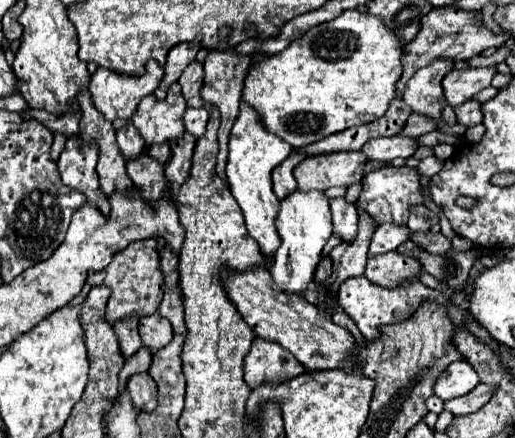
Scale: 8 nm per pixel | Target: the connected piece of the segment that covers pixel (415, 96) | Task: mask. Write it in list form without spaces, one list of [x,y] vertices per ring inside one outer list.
[[[436,60],[430,66],[420,68],[406,84],[402,100],[412,108],[412,112],[428,116],[434,120],[436,130],[448,136],[458,136],[464,134],[467,130],[461,124],[446,124],[442,122],[442,110],[446,106],[444,100],[444,90],[442,90],[442,78],[452,70],[450,60]]]

